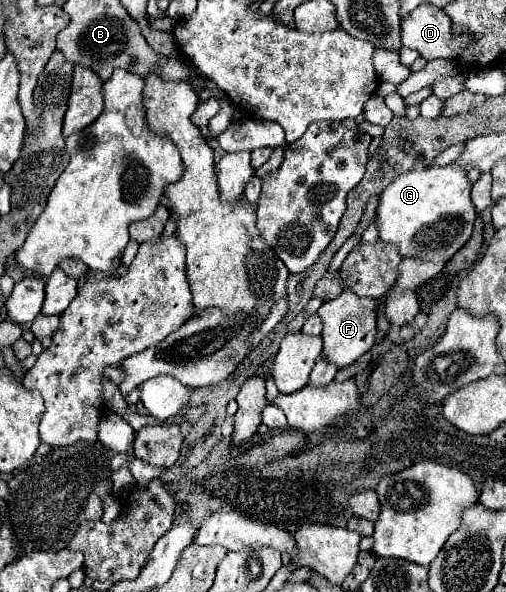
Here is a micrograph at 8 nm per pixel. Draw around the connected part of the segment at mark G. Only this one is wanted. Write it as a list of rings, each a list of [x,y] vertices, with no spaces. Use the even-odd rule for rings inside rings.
[[[444,165],[444,167],[426,167],[420,171],[406,171],[398,175],[380,195],[380,203],[376,209],[376,223],[378,223],[378,237],[384,243],[394,243],[402,257],[418,257],[424,261],[440,263],[450,261],[458,249],[464,247],[464,243],[472,235],[476,209],[470,199],[472,183],[466,177],[464,169],[456,169],[456,165]]]

